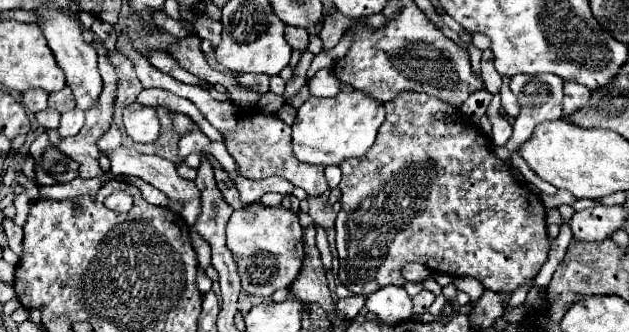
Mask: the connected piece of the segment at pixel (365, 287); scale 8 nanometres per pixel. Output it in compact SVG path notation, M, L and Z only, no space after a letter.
M403 91L403 95L391 99L391 103L383 103L383 107L387 119L367 155L341 163L343 179L339 187L343 193L343 209L335 221L341 283L347 285L353 295L369 297L387 285L405 285L401 267L411 261L423 263L437 273L475 277L485 289L505 295L529 283L547 261L549 251L541 199L511 177L509 167L491 153L487 147L489 139L475 123L463 119L443 123L435 119L437 111L445 115L455 111L449 103L417 91Z

